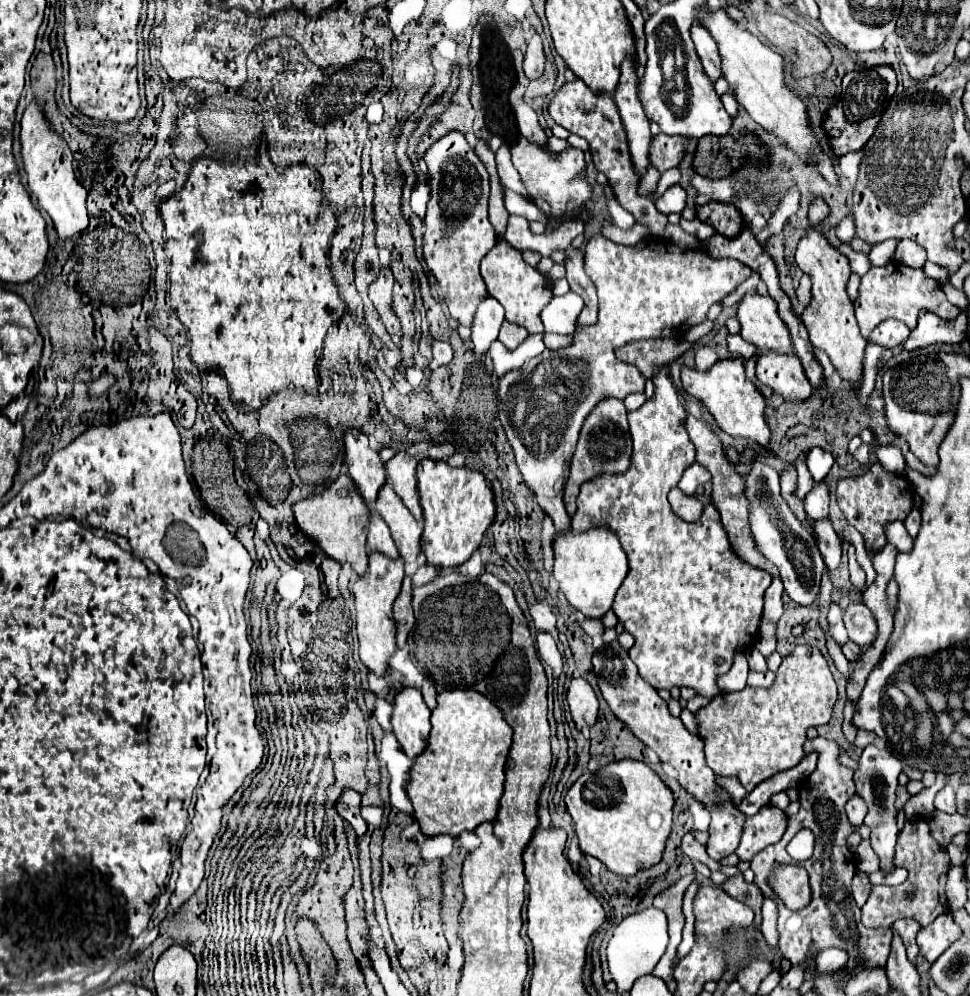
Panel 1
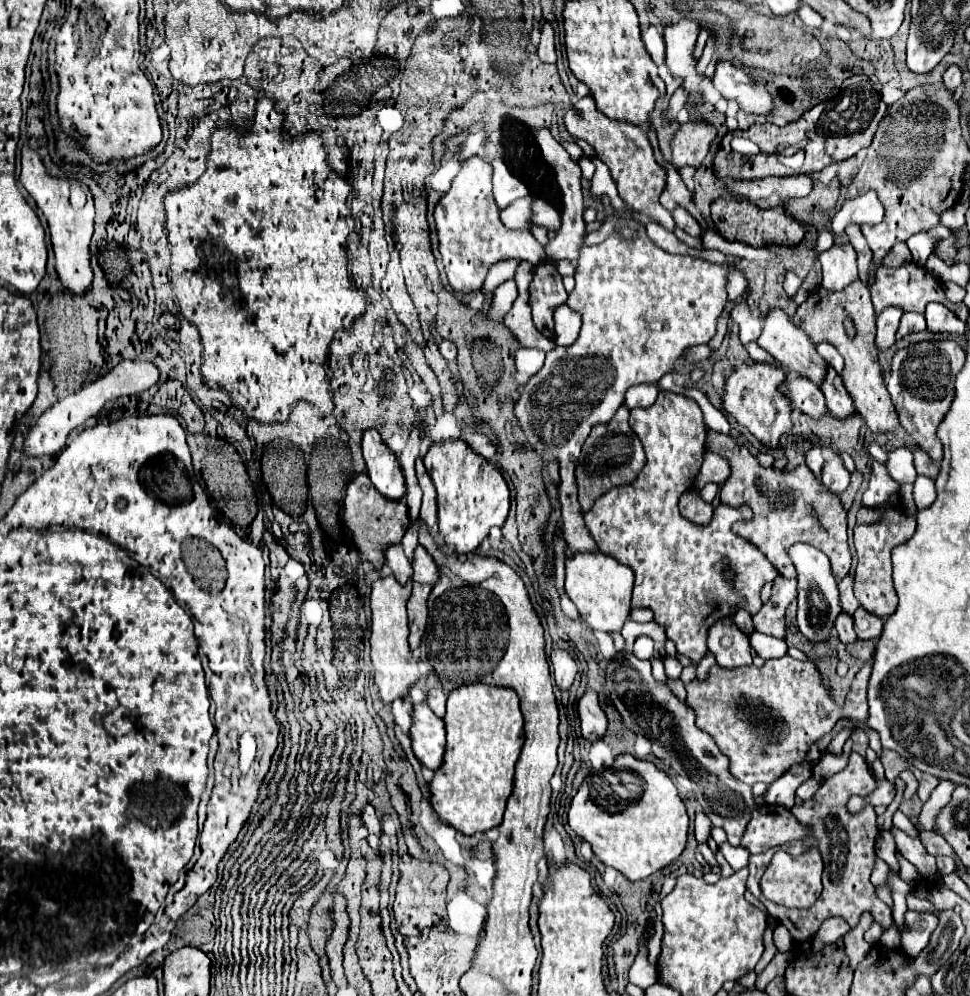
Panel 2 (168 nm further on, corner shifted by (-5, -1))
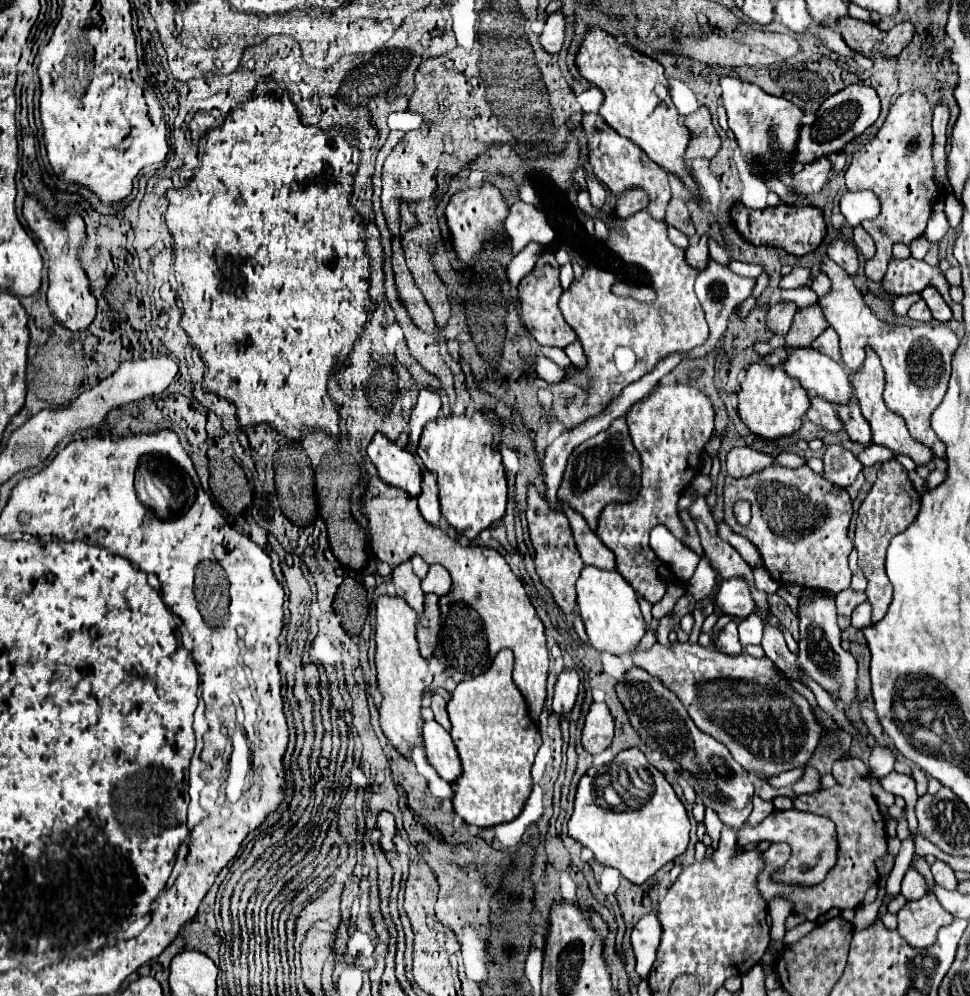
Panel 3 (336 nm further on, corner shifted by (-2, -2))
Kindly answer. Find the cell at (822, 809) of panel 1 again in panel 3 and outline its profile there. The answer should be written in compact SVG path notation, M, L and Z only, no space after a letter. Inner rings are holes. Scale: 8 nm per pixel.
M845 758L837 760L833 764L833 776L837 780L837 786L829 790L819 790L809 796L799 796L793 800L793 806L805 812L823 814L831 818L837 826L837 838L839 838L839 860L837 864L827 872L825 880L817 886L800 888L785 884L777 884L773 880L773 874L785 866L789 860L791 848L787 843L773 843L769 850L765 850L767 868L759 874L759 890L767 898L767 902L783 894L787 896L793 906L795 914L803 914L807 920L817 920L821 914L827 914L831 908L857 908L863 902L865 892L879 880L879 874L875 870L875 860L887 854L887 834L885 834L885 818L879 812L877 800L871 794L869 786L869 770L859 758Z

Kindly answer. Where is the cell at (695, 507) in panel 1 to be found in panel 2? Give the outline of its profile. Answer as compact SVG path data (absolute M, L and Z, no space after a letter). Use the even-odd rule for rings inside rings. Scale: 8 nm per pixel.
M688 489L688 491L682 493L682 497L680 497L680 513L688 521L692 521L696 525L708 525L710 519L712 519L712 511L714 511L714 507L710 503L704 503L694 489Z

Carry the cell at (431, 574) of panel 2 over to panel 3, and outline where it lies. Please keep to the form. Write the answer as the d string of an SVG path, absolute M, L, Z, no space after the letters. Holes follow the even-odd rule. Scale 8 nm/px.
M433 564L429 568L427 578L423 580L423 592L425 594L433 592L437 596L445 596L445 594L449 594L449 590L451 590L451 574L443 566Z

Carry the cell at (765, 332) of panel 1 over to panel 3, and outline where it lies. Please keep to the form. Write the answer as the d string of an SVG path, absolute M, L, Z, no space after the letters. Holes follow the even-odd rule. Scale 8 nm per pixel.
M813 348L789 350L789 360L783 364L783 370L797 378L807 392L831 404L857 402L849 372Z

